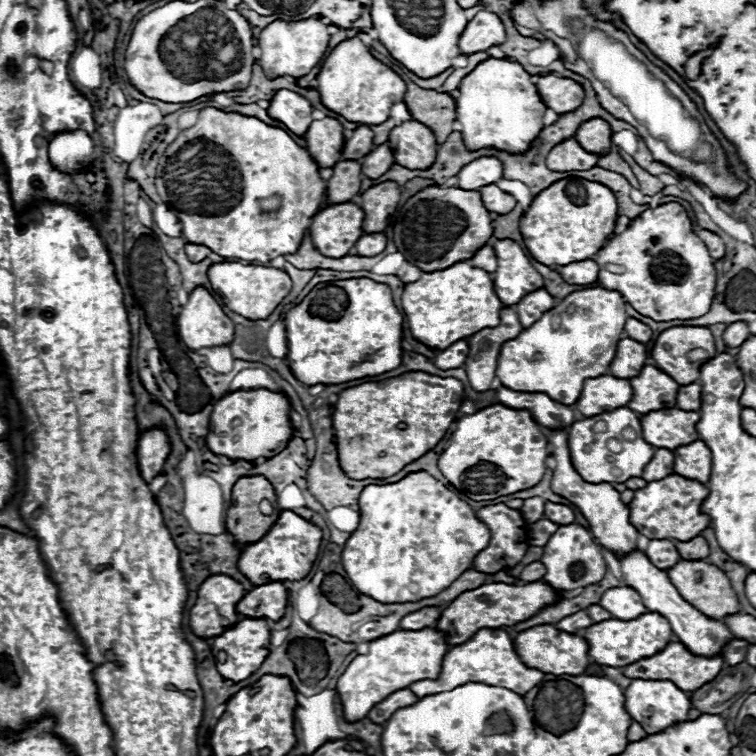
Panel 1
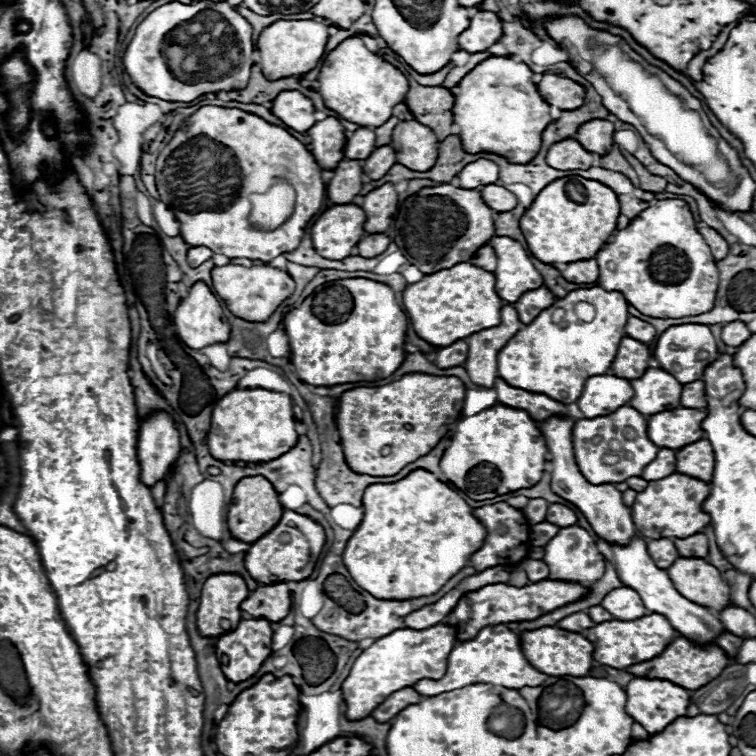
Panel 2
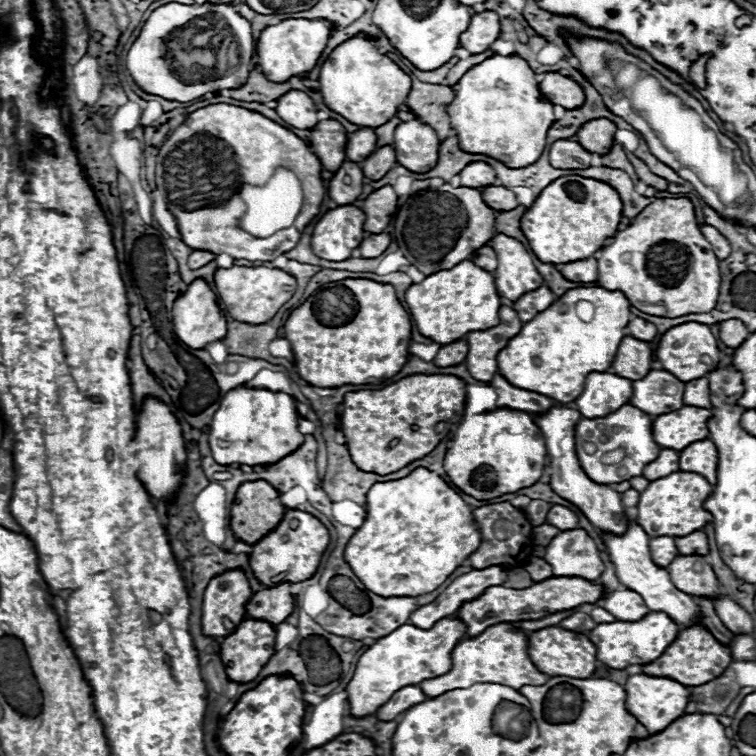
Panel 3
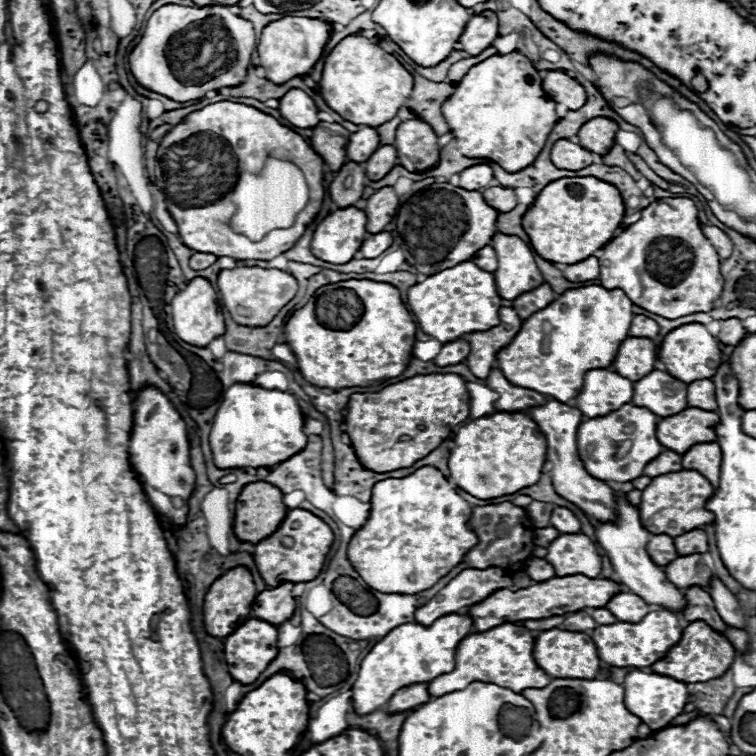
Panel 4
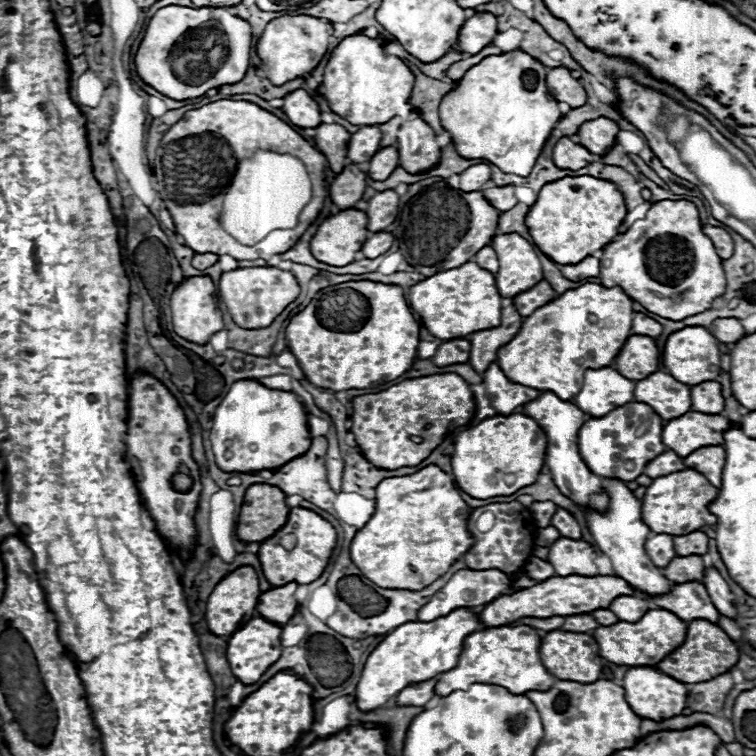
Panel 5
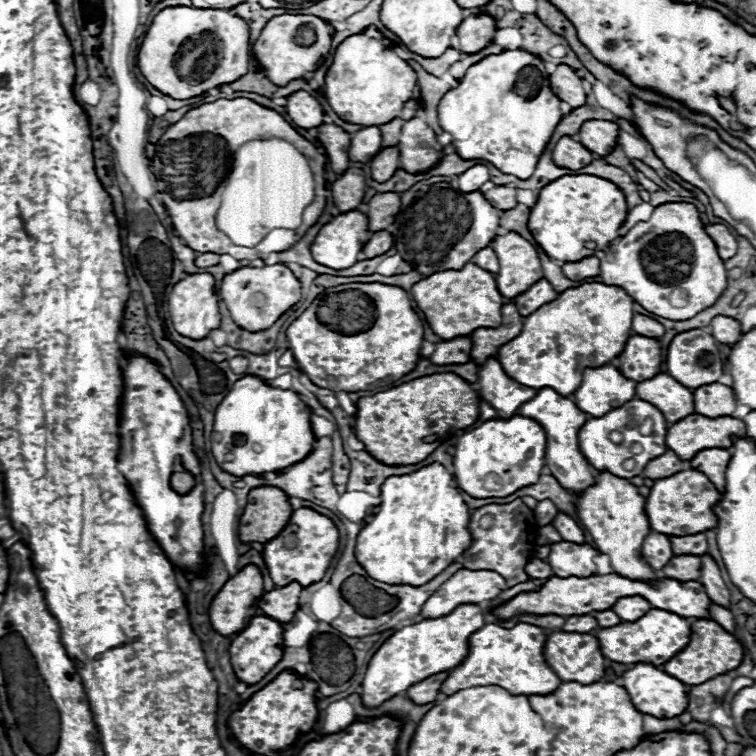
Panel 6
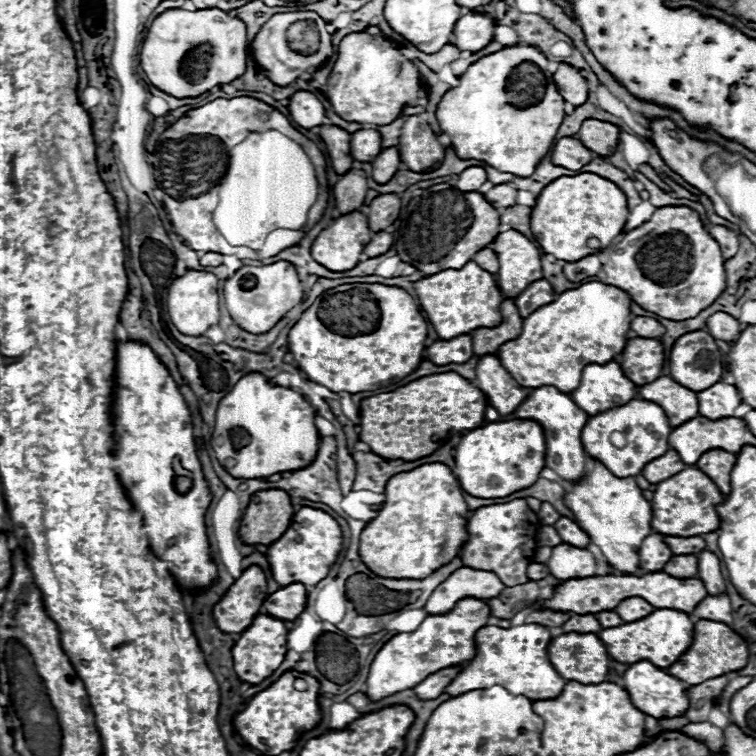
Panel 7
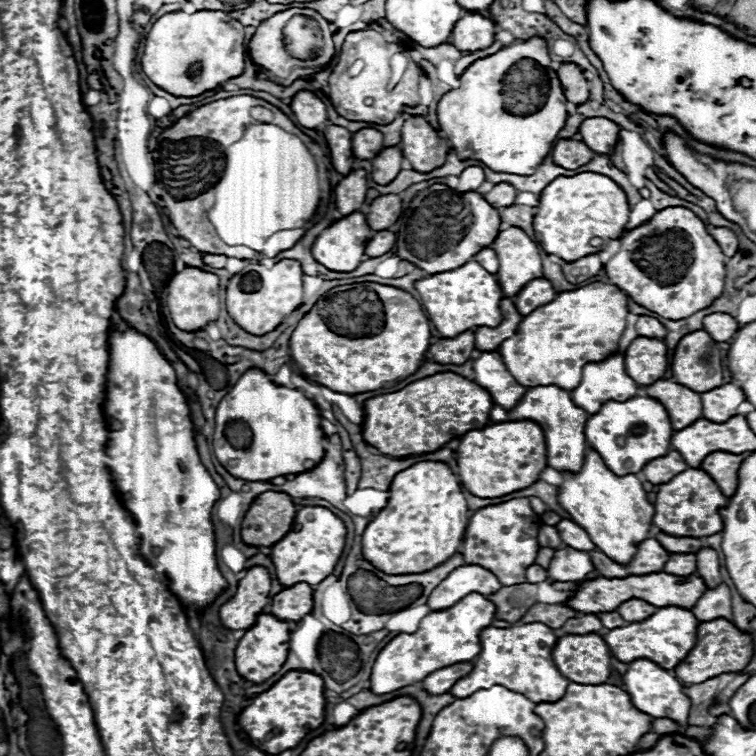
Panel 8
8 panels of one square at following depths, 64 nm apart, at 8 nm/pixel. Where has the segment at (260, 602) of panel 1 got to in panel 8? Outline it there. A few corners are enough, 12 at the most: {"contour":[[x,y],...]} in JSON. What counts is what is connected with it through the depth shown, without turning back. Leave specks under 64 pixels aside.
{"contour":[[300,582],[272,598],[280,620],[302,620],[314,610],[314,590]]}

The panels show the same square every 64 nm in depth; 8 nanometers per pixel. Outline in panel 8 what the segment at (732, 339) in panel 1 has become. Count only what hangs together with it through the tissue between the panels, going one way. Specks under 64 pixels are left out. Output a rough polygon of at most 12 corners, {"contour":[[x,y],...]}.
{"contour":[[714,312],[702,328],[716,342],[728,342],[740,330],[730,314]]}

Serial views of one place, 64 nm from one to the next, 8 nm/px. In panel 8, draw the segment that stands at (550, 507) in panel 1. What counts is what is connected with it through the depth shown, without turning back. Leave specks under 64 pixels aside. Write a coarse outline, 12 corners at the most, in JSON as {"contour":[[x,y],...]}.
{"contour":[[572,520],[556,524],[566,546],[582,552],[596,548],[588,532]]}

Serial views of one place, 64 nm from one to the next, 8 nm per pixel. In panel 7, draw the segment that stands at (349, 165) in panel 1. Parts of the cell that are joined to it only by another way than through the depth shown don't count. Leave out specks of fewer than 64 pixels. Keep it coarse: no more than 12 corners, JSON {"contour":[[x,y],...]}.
{"contour":[[348,170],[334,186],[342,214],[362,206],[368,190],[362,170]]}

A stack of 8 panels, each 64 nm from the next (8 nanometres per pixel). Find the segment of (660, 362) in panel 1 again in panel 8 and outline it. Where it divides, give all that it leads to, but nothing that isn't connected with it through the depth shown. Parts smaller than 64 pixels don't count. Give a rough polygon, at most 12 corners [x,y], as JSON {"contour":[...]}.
{"contour":[[686,334],[674,352],[674,380],[694,392],[722,384],[718,344]]}

